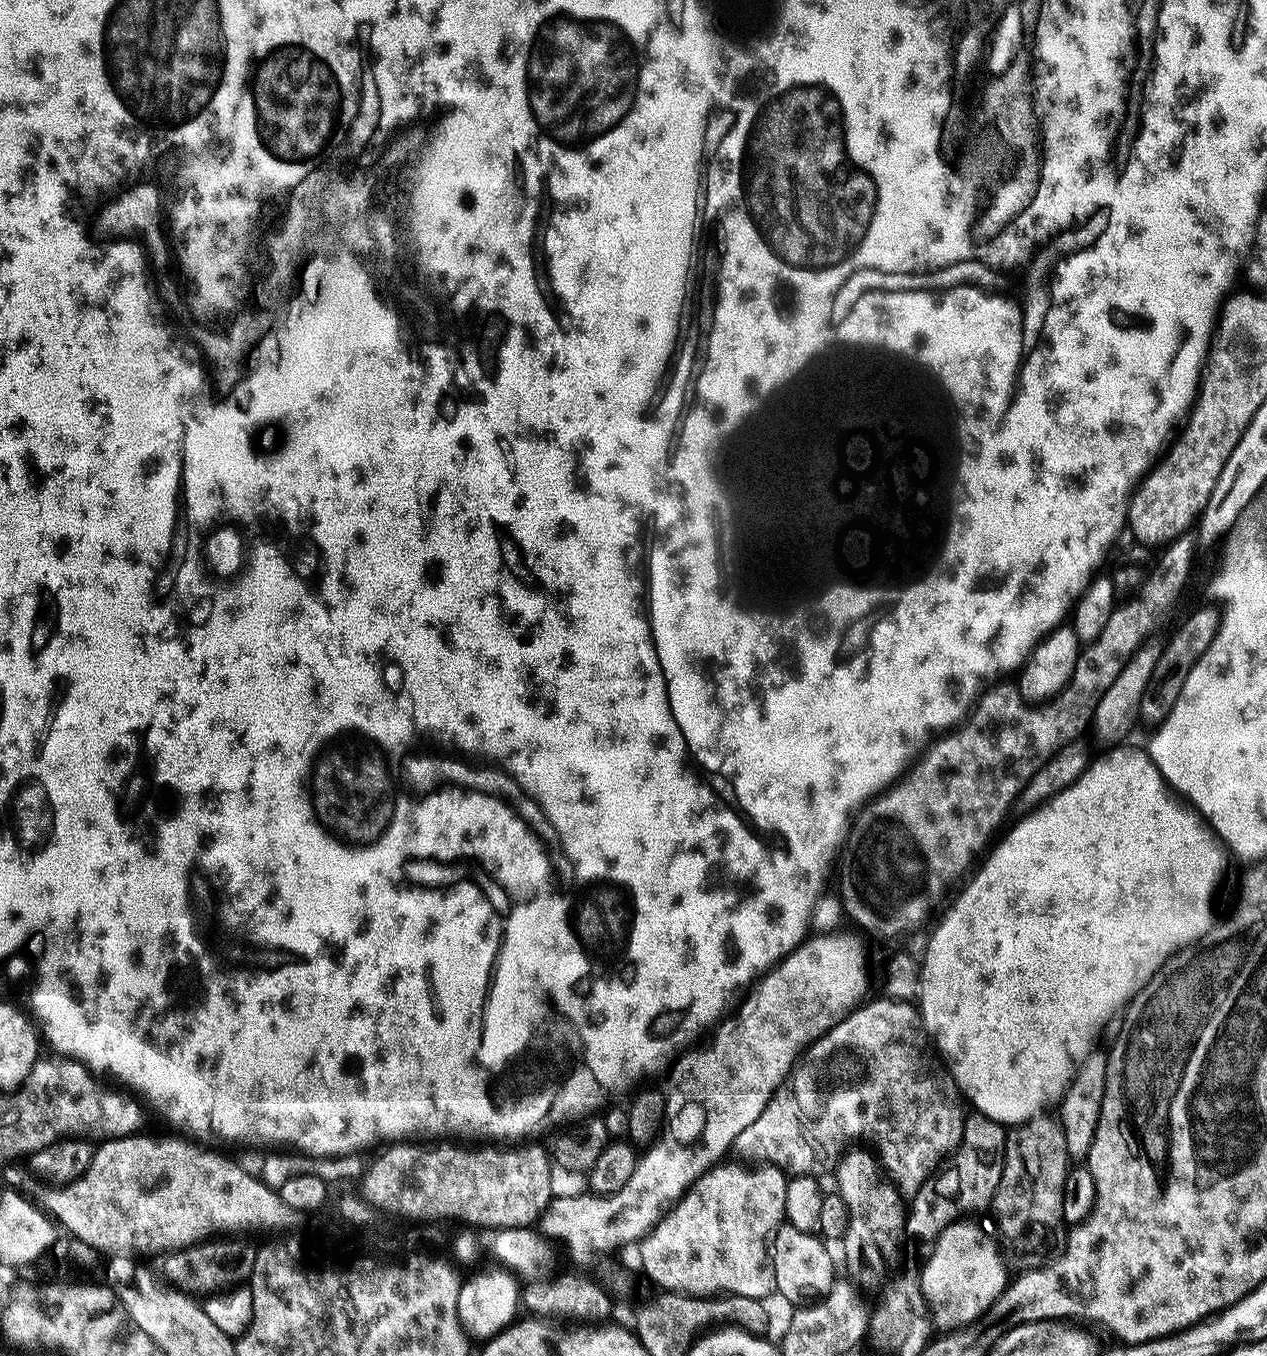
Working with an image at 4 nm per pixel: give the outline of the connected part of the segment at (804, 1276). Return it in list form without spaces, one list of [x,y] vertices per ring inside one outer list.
[[[787,1222],[780,1225],[770,1241],[770,1255],[774,1266],[776,1292],[784,1295],[792,1306],[815,1302],[837,1283],[836,1264],[828,1253],[829,1245],[819,1235],[803,1232]]]

